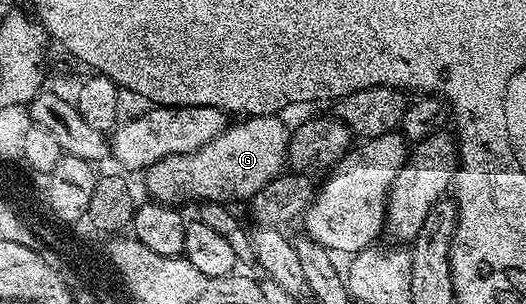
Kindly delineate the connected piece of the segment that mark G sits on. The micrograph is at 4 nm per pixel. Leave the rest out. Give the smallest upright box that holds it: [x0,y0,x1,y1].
[142,114,289,206]

